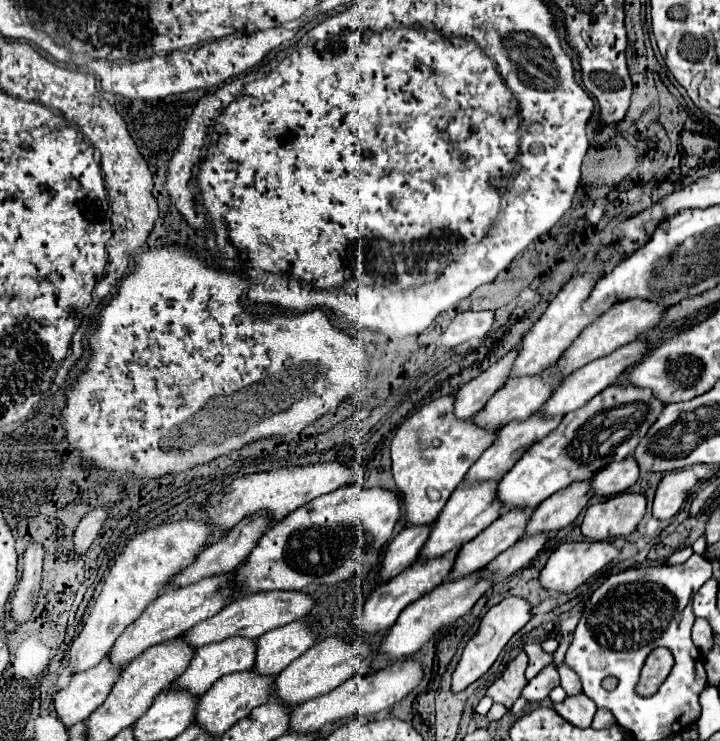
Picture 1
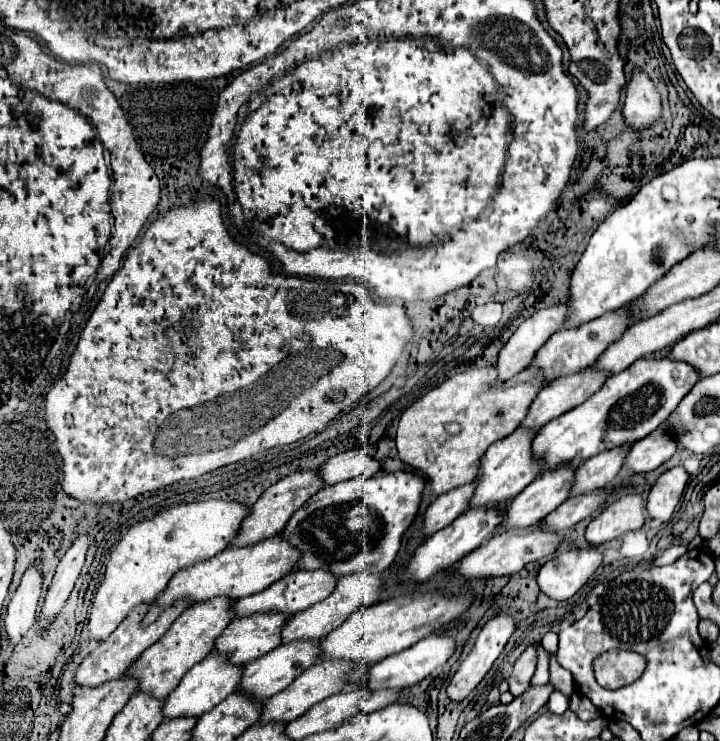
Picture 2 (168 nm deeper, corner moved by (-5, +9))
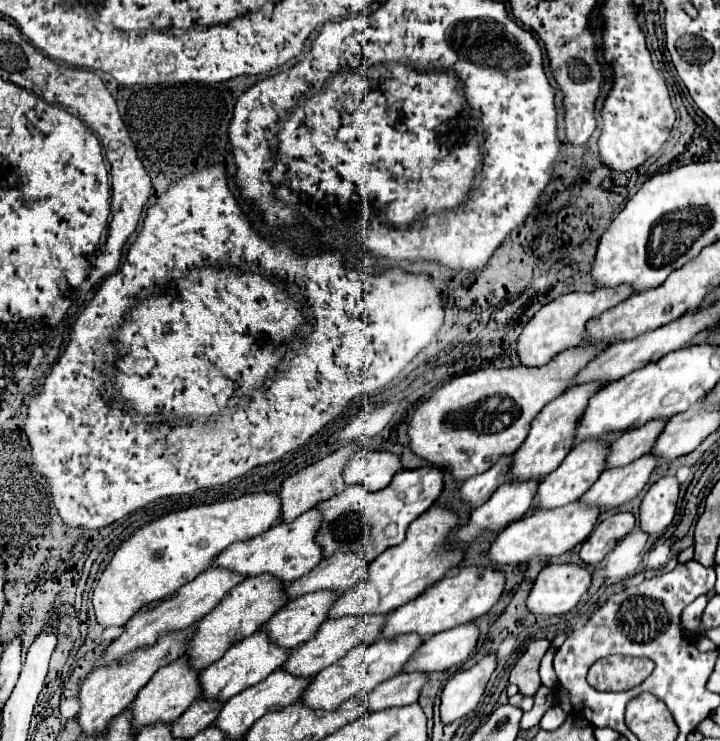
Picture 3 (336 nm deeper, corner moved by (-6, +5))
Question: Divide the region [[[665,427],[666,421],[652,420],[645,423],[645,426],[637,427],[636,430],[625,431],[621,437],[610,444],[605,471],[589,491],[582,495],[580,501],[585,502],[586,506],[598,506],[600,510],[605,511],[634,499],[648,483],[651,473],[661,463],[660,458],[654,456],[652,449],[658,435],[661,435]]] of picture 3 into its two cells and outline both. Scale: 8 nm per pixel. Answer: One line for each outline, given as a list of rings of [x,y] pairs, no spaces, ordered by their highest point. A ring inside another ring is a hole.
[[[652,420],[645,426],[637,427],[636,430],[628,430],[616,441],[610,444],[610,452],[606,459],[606,468],[614,468],[632,463],[640,459],[645,453],[652,452],[658,435],[666,427],[666,421]]]
[[[649,452],[624,466],[605,468],[580,501],[586,506],[598,506],[602,511],[625,504],[642,491],[660,463],[660,458]]]

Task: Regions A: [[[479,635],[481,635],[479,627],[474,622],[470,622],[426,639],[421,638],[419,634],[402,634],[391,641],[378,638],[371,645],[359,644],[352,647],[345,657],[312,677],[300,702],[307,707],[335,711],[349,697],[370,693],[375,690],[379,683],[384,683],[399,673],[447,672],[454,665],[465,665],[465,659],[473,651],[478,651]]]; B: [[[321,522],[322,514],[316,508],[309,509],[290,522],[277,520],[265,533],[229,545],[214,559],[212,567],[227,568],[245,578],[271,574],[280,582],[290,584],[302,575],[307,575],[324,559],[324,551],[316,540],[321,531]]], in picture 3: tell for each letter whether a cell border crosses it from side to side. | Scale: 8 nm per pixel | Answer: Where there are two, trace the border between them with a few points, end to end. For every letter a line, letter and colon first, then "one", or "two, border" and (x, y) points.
A: two, border (425, 639), (401, 668), (402, 671)
B: one

